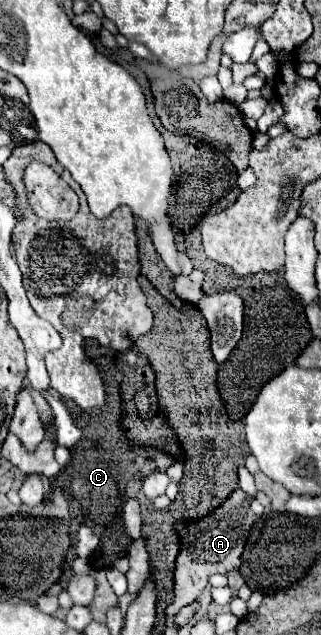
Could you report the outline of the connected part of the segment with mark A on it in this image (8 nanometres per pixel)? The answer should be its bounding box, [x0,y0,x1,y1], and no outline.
[165,488,256,616]

